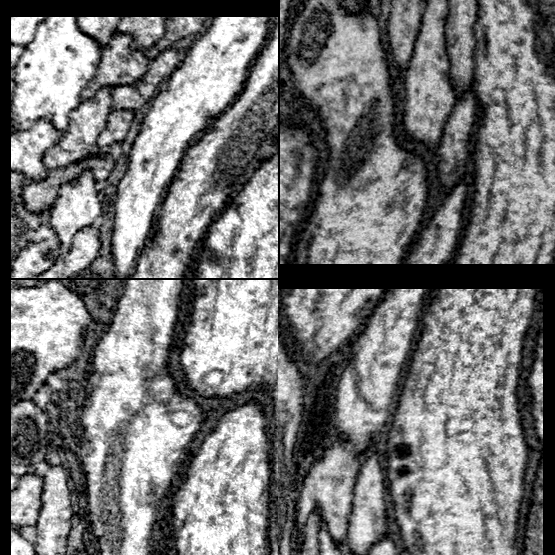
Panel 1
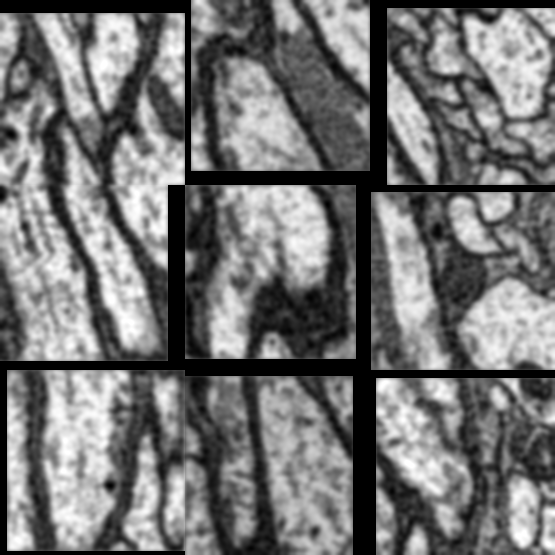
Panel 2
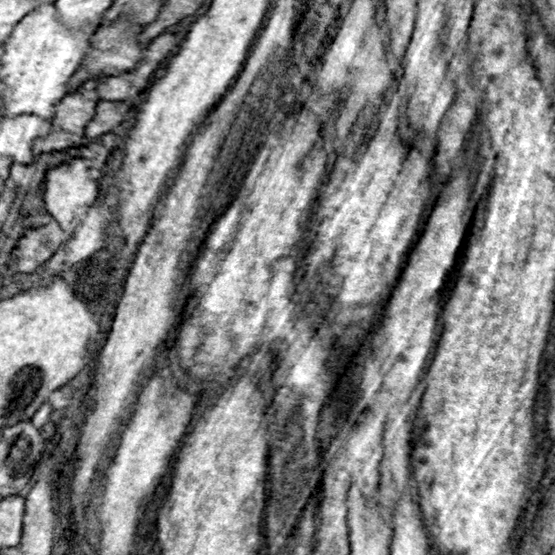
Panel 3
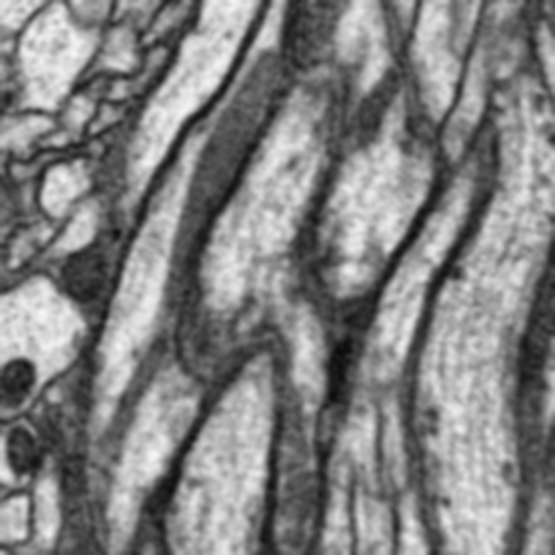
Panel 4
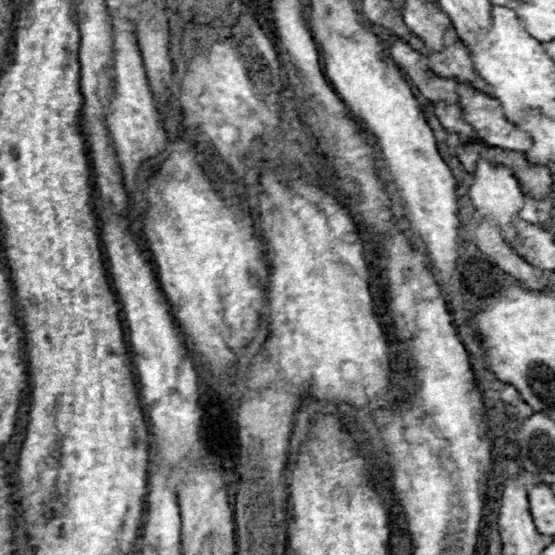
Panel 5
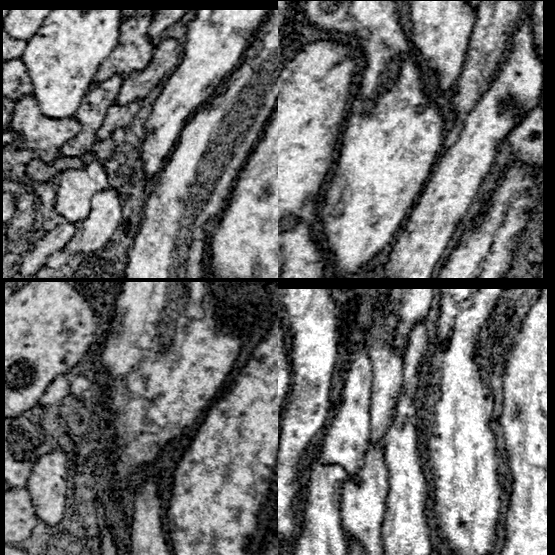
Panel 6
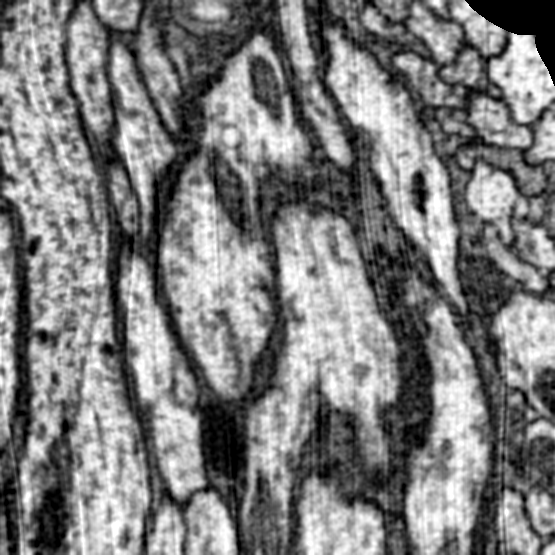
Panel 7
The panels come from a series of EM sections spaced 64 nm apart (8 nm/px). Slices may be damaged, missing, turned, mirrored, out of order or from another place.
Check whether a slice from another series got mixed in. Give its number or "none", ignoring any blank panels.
none

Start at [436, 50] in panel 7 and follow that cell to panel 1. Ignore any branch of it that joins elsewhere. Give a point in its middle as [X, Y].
[146, 24]

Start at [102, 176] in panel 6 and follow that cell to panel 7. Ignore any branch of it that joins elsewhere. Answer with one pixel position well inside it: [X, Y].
[490, 193]

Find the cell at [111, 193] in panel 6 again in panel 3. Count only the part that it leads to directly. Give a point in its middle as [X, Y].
[89, 228]

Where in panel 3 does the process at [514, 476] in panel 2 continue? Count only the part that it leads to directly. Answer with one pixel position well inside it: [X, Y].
[37, 543]

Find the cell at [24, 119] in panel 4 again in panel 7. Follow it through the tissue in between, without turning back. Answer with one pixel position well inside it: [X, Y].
[554, 140]

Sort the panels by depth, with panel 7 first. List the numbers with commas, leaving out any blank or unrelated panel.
7, 5, 1, 3, 4, 2, 6

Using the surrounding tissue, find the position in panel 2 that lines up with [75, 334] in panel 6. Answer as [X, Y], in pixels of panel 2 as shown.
[474, 335]

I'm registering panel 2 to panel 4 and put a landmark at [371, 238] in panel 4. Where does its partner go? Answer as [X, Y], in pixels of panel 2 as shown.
[155, 222]

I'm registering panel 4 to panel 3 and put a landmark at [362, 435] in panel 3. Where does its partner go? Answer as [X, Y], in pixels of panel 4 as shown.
[360, 439]

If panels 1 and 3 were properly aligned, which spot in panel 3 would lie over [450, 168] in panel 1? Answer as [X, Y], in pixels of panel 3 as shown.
[444, 178]

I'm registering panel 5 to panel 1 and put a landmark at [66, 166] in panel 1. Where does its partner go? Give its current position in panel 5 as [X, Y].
[504, 148]

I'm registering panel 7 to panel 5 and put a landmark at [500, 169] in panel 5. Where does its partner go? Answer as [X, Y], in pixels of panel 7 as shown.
[495, 165]

